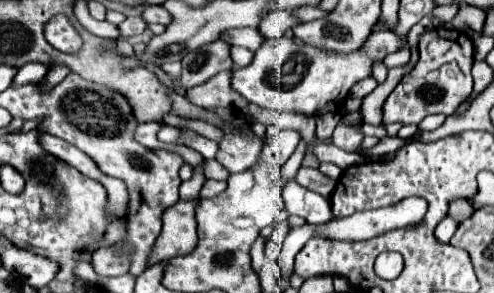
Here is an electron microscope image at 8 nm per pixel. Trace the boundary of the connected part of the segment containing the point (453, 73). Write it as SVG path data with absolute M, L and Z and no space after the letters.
M433 28L419 38L419 62L395 86L383 104L383 124L403 122L419 124L427 114L453 114L457 106L471 94L473 78L473 42L465 32L451 28Z

